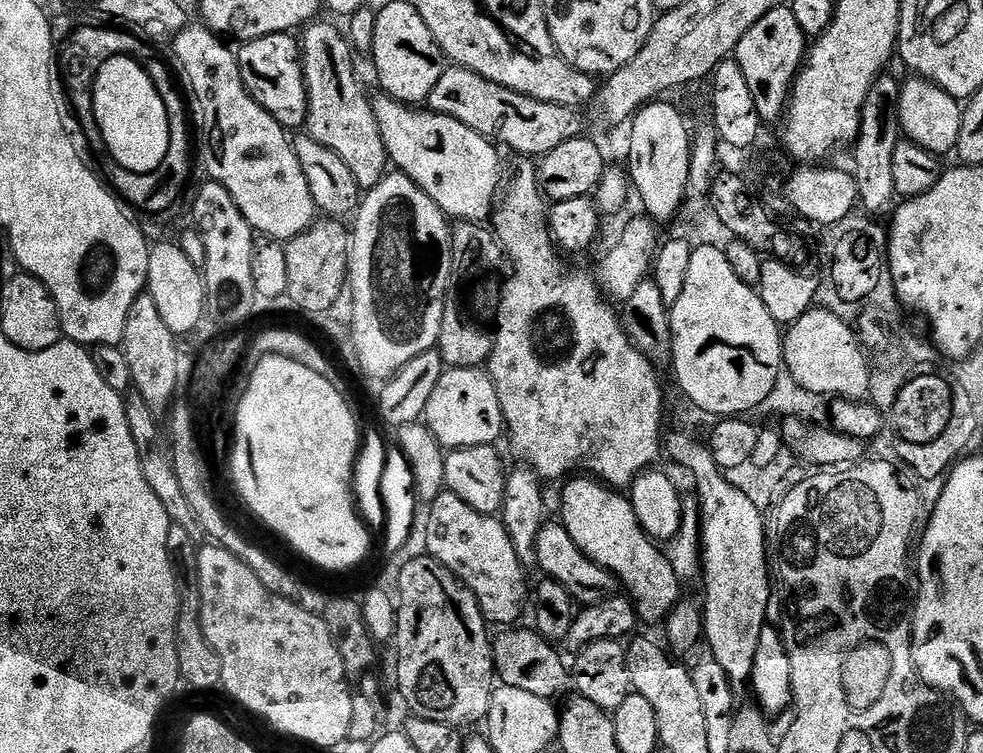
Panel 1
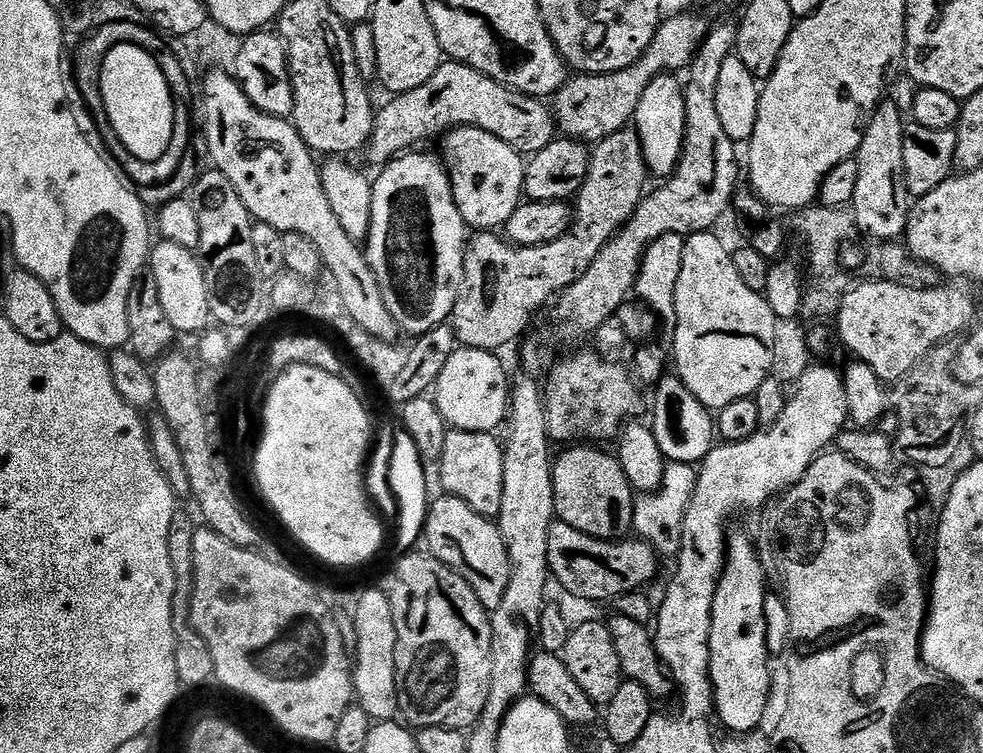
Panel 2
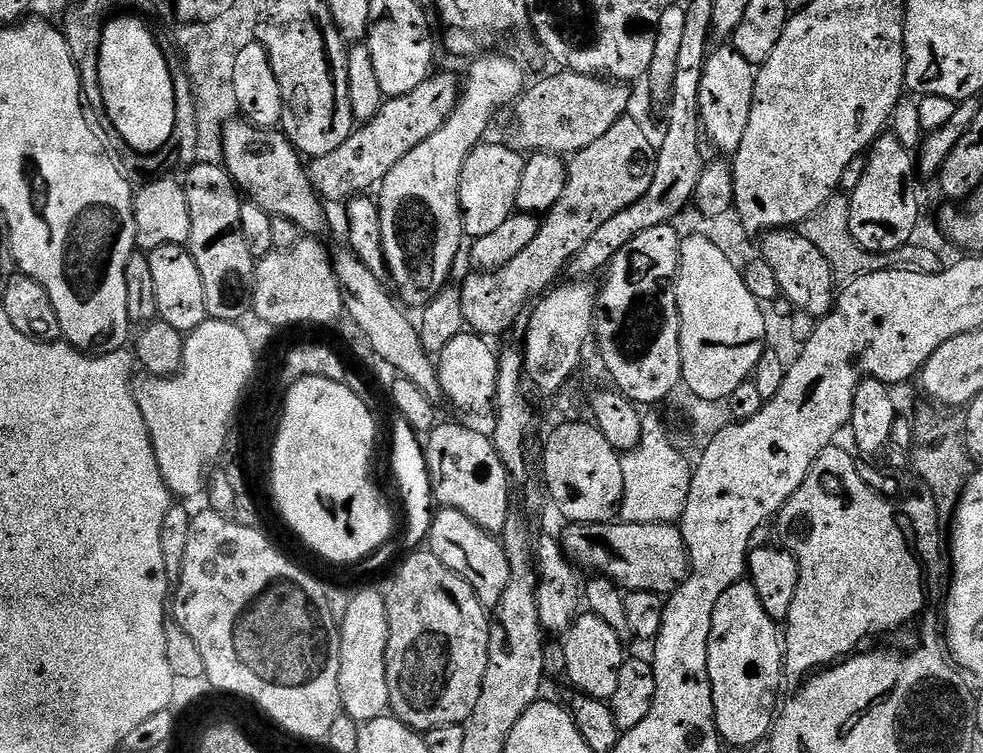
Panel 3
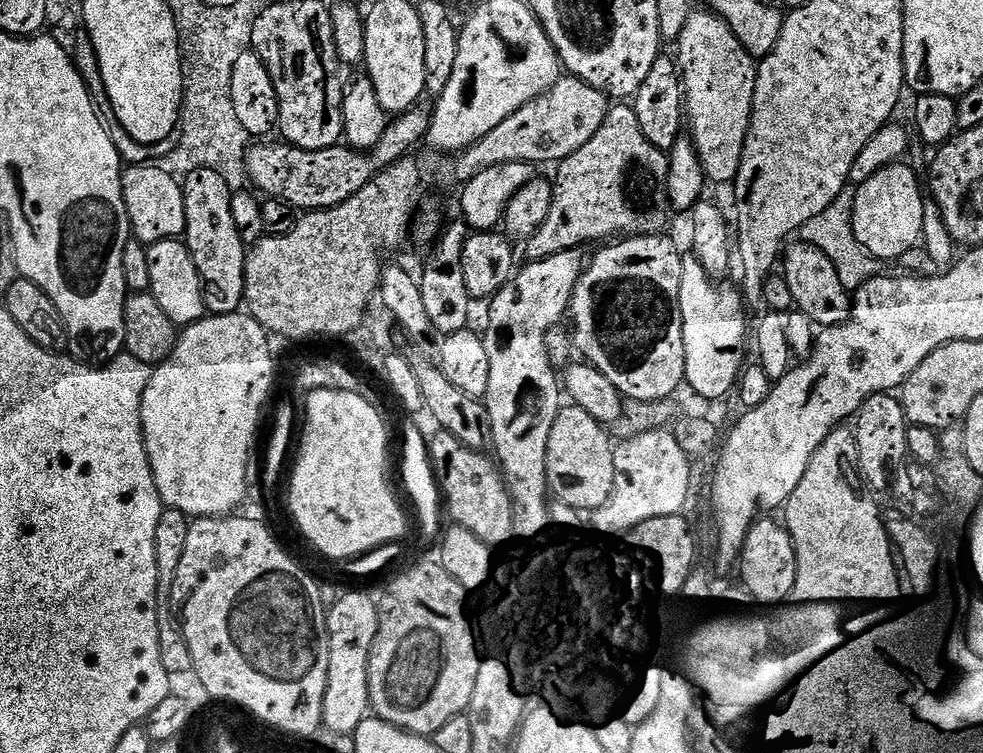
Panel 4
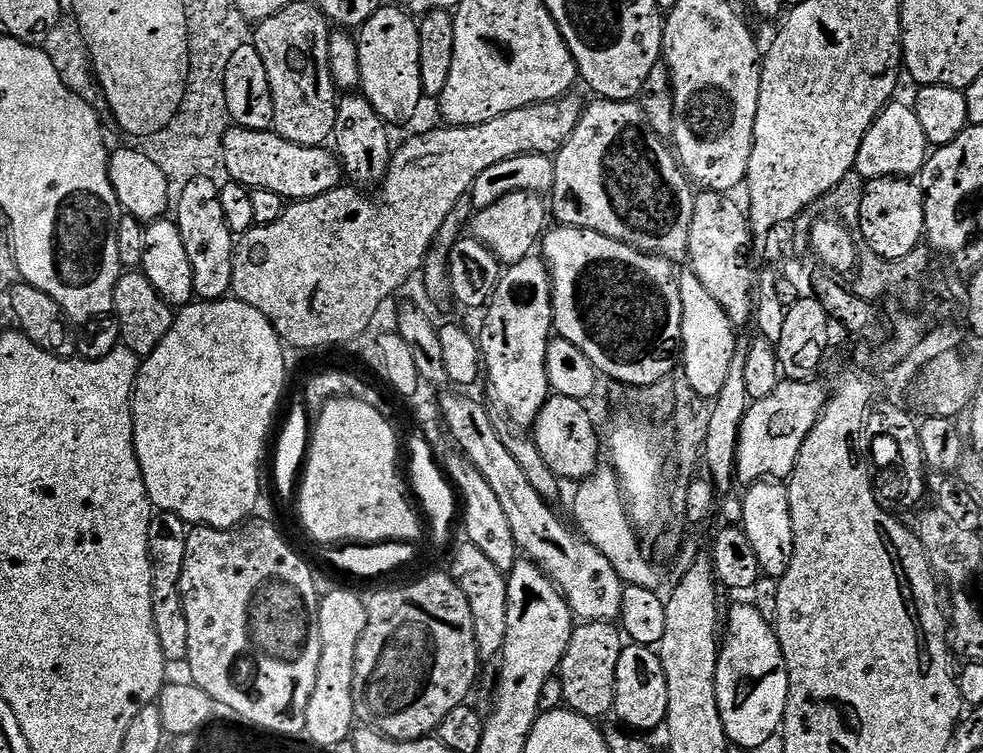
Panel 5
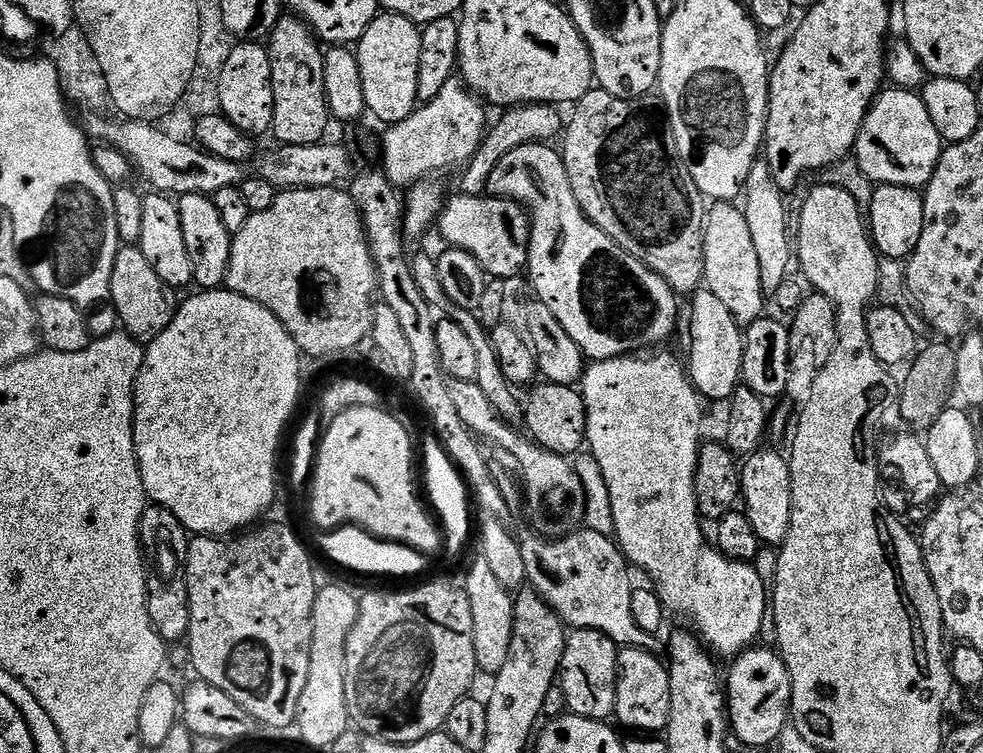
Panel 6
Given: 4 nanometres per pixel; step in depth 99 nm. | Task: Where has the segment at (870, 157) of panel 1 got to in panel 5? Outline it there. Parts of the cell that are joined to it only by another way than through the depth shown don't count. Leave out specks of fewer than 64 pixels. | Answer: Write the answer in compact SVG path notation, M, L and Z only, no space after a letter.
M879 176L877 180L865 183L862 202L860 203L860 226L858 236L866 243L867 251L878 254L887 260L901 260L910 254L925 239L924 231L924 192L919 183L898 176Z

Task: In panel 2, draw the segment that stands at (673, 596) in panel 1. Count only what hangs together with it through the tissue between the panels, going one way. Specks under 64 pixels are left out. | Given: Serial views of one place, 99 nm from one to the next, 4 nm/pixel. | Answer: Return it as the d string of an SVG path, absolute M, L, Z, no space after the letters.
M568 446L563 449L564 453L561 456L555 457L552 465L552 481L554 482L554 502L556 503L556 515L558 520L562 523L569 523L570 526L576 530L580 530L582 534L592 535L596 539L604 540L618 540L627 537L633 531L633 503L634 503L634 489L626 478L626 474L622 470L619 459L615 455L612 456L608 452L603 452L603 447L600 446Z

